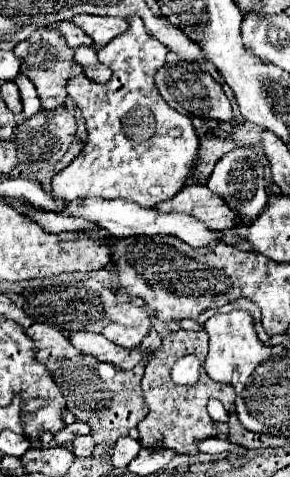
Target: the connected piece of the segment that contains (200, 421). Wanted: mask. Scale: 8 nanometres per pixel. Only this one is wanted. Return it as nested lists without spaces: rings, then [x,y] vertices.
[[[176,331],[170,333],[162,339],[162,347],[152,351],[152,359],[145,367],[144,376],[142,378],[143,397],[150,415],[138,423],[138,431],[140,431],[140,443],[142,447],[152,447],[152,449],[172,449],[176,453],[186,453],[186,455],[196,455],[200,453],[200,449],[196,447],[198,441],[210,439],[210,437],[218,437],[218,431],[214,429],[214,419],[208,415],[206,405],[210,399],[218,399],[224,403],[226,411],[230,411],[230,407],[234,405],[236,399],[236,391],[234,387],[222,385],[212,381],[204,369],[202,369],[202,377],[198,379],[198,383],[192,386],[177,385],[171,382],[170,371],[172,365],[176,363],[176,359],[180,359],[182,355],[198,355],[202,367],[204,367],[204,359],[206,359],[206,351],[208,351],[208,335],[206,331]]]

